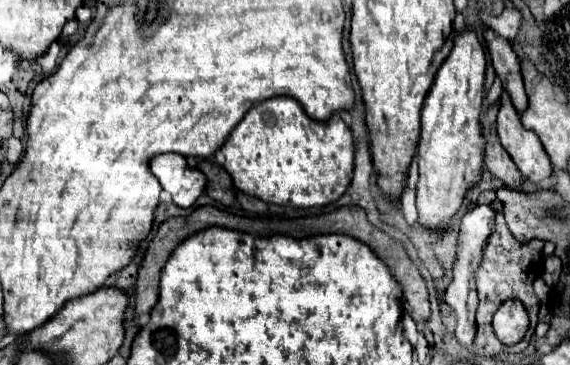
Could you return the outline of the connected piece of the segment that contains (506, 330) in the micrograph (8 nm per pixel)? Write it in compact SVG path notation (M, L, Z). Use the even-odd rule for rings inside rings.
M507 300L493 315L493 329L499 336L505 335L503 344L518 343L529 328L529 318L519 300Z

